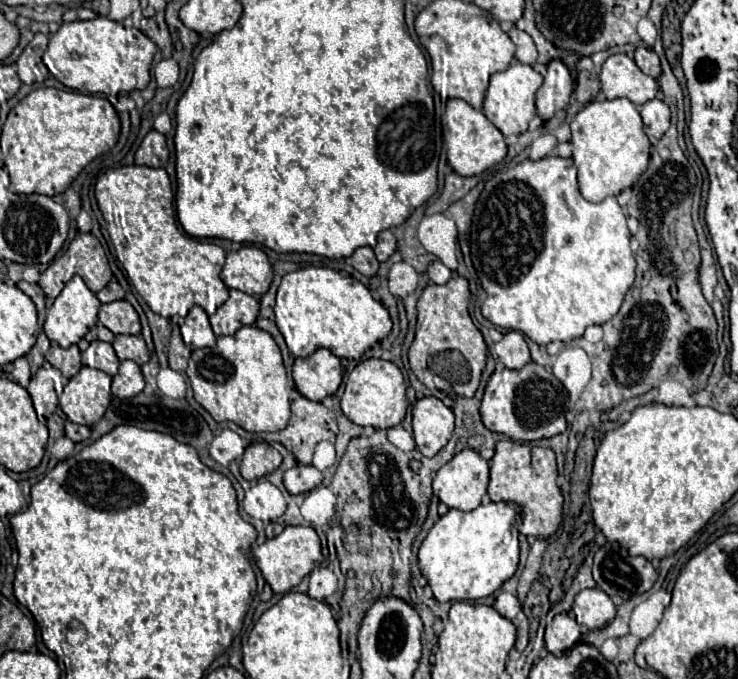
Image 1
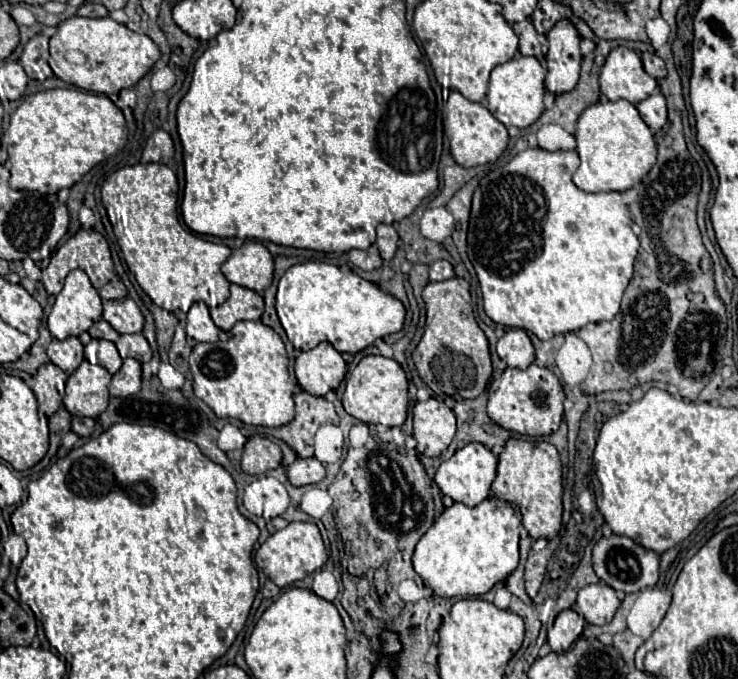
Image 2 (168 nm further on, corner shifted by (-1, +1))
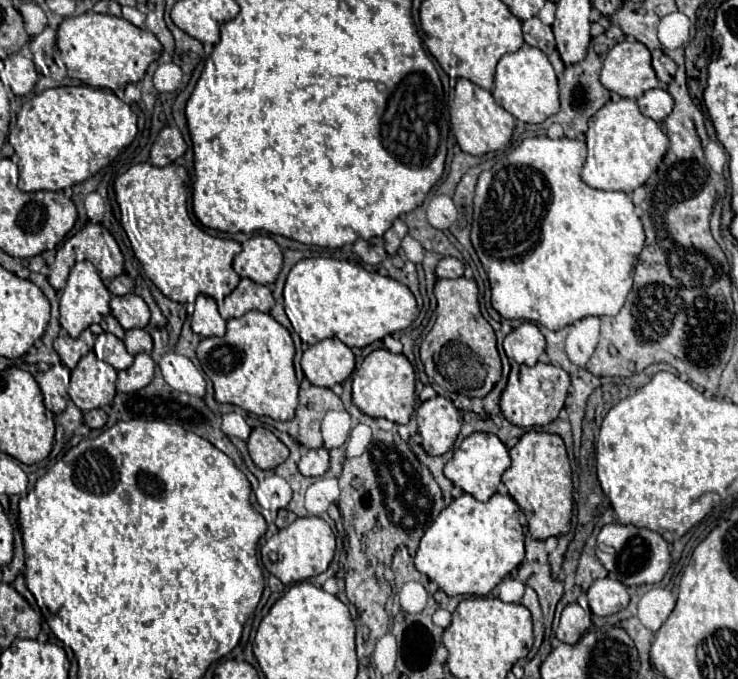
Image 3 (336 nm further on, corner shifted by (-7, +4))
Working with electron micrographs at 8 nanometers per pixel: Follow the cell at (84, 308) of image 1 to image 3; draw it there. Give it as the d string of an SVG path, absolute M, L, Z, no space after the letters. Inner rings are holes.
M91 261L75 263L71 273L69 273L67 285L65 285L63 293L61 293L61 317L59 317L59 323L71 337L77 339L83 329L87 329L93 323L99 323L103 317L107 317L111 313L109 301L111 301L111 293L103 285L103 281L101 281L97 269L93 267L93 263Z

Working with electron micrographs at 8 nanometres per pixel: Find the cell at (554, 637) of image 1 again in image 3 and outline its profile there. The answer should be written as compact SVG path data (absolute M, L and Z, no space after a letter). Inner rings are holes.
M571 603L563 609L555 635L561 643L575 645L581 639L581 635L589 629L589 625L591 625L591 615L585 613L577 603Z

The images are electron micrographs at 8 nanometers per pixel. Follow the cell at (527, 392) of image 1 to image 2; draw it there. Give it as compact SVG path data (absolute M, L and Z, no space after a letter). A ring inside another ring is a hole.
M531 364L527 370L507 368L501 374L499 384L493 390L489 390L487 414L505 430L513 430L527 436L547 436L557 432L561 424L563 400L565 400L563 386L551 370L539 368L537 364Z

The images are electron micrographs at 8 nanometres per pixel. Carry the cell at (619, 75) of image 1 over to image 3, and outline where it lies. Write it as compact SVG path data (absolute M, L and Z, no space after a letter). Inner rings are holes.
M621 41L617 43L601 71L601 83L609 89L619 93L621 97L639 99L649 89L659 87L659 79L651 67L651 53L639 41Z

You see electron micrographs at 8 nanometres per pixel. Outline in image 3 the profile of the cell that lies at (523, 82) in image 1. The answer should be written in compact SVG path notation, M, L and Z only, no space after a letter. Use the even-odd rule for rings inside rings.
M523 45L519 51L511 55L503 55L497 63L493 99L497 105L509 111L515 119L525 123L543 123L547 117L555 115L559 111L557 77L545 53L537 47Z

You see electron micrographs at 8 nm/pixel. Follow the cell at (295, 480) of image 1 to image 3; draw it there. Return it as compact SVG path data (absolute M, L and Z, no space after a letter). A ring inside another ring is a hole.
M319 447L319 449L307 451L299 459L297 467L305 477L321 477L321 475L325 475L329 471L329 453L327 453L327 449Z

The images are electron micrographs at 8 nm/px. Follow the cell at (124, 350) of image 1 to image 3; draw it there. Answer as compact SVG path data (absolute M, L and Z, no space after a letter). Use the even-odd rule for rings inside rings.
M129 329L125 333L123 343L125 343L125 347L127 347L127 351L131 355L151 353L151 349L153 349L153 339L151 339L151 335L145 329Z

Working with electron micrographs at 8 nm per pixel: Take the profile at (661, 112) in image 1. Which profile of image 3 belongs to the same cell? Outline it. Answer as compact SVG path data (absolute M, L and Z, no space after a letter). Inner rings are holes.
M657 87L657 89L651 89L645 95L641 95L637 99L637 105L645 117L651 117L653 121L661 123L667 119L667 115L673 109L673 97L669 95L669 91Z

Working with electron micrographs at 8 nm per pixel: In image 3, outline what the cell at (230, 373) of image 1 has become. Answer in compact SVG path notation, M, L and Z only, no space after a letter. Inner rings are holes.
M249 311L239 319L229 319L223 337L209 337L199 343L197 357L205 375L213 381L215 401L231 403L247 413L275 421L291 421L295 417L299 391L293 371L295 347L289 331L269 313Z

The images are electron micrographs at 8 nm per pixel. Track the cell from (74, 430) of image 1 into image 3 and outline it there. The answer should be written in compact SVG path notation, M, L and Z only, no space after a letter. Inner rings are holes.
M93 409L93 411L83 413L83 419L85 419L85 425L89 429L101 429L105 425L105 421L107 421L107 415L105 415L103 409Z

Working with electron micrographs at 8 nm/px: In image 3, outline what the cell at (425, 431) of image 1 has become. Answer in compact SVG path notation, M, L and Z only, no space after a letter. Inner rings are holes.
M433 397L429 401L423 401L415 413L419 435L423 437L423 449L431 457L439 457L447 453L463 425L463 415L451 399L445 397Z

